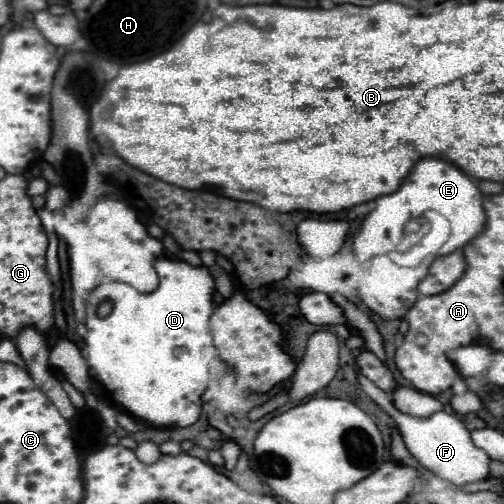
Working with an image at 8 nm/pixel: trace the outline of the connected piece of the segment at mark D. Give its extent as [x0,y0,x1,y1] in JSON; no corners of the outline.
[86,258,214,426]

